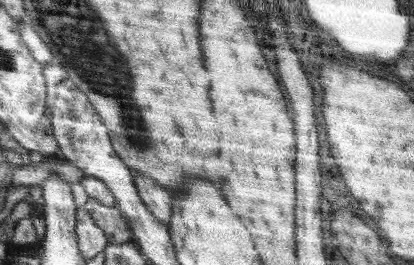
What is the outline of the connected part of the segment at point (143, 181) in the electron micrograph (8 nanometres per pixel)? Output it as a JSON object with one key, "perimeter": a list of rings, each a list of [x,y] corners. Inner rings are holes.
{"perimeter":[[[132,173],[135,184],[138,186],[139,196],[143,198],[144,205],[155,214],[164,225],[170,223],[172,209],[172,195],[158,181],[138,173]]]}

